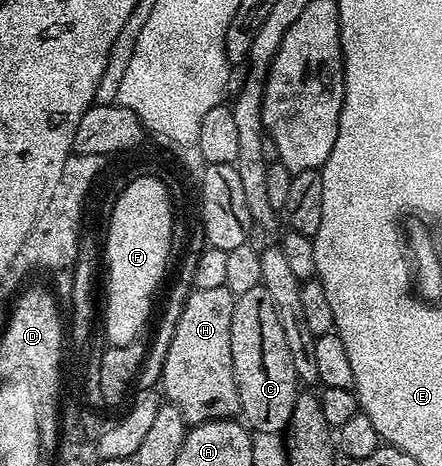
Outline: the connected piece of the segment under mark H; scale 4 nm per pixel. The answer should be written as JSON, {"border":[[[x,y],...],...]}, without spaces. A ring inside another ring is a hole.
{"border":[[[195,288],[191,291],[178,317],[176,331],[166,352],[159,385],[162,394],[171,405],[176,406],[190,424],[209,422],[219,418],[235,419],[240,414],[238,384],[234,380],[234,368],[230,356],[230,320],[234,316],[237,295],[222,288]]]}

